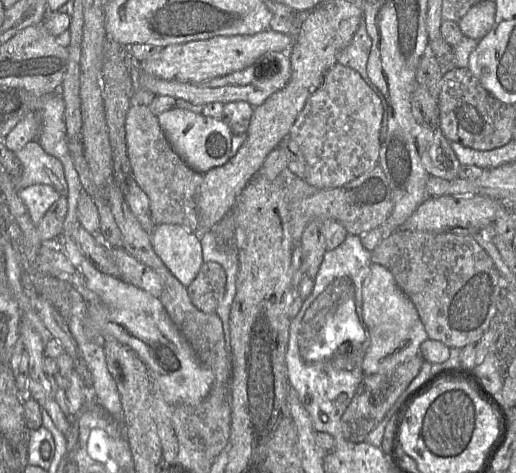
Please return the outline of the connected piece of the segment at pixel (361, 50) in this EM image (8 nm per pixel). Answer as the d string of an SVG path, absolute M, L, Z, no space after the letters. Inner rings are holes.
M363 19L355 32L350 44L342 49L337 55L337 62L343 66L355 70L361 75L365 83L379 96L383 103L386 103L387 111L388 104L379 91L372 83L367 73L367 62L371 52L372 41L366 30L366 23Z

